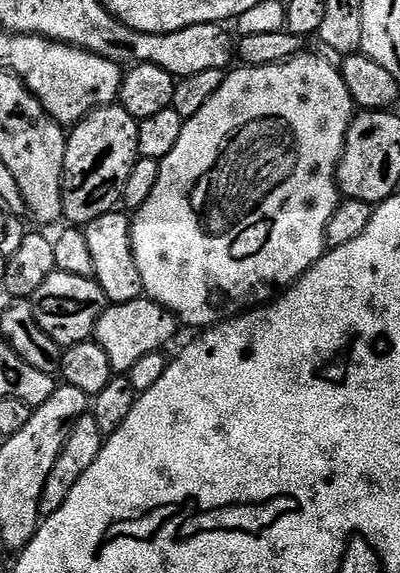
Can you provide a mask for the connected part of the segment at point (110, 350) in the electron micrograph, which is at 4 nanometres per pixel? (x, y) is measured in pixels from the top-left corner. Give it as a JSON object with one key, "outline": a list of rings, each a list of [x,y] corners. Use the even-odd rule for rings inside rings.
{"outline":[[[142,297],[130,303],[114,303],[106,306],[105,312],[99,317],[95,342],[102,347],[110,359],[112,370],[117,373],[128,373],[143,356],[153,351],[161,351],[173,339],[179,328],[176,315],[160,307],[158,303]]]}

